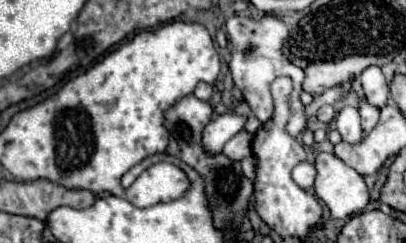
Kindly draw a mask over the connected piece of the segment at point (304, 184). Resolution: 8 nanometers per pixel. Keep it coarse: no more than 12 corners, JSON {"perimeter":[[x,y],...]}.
{"perimeter":[[299,163],[293,181],[311,189],[317,169],[313,163]]}

